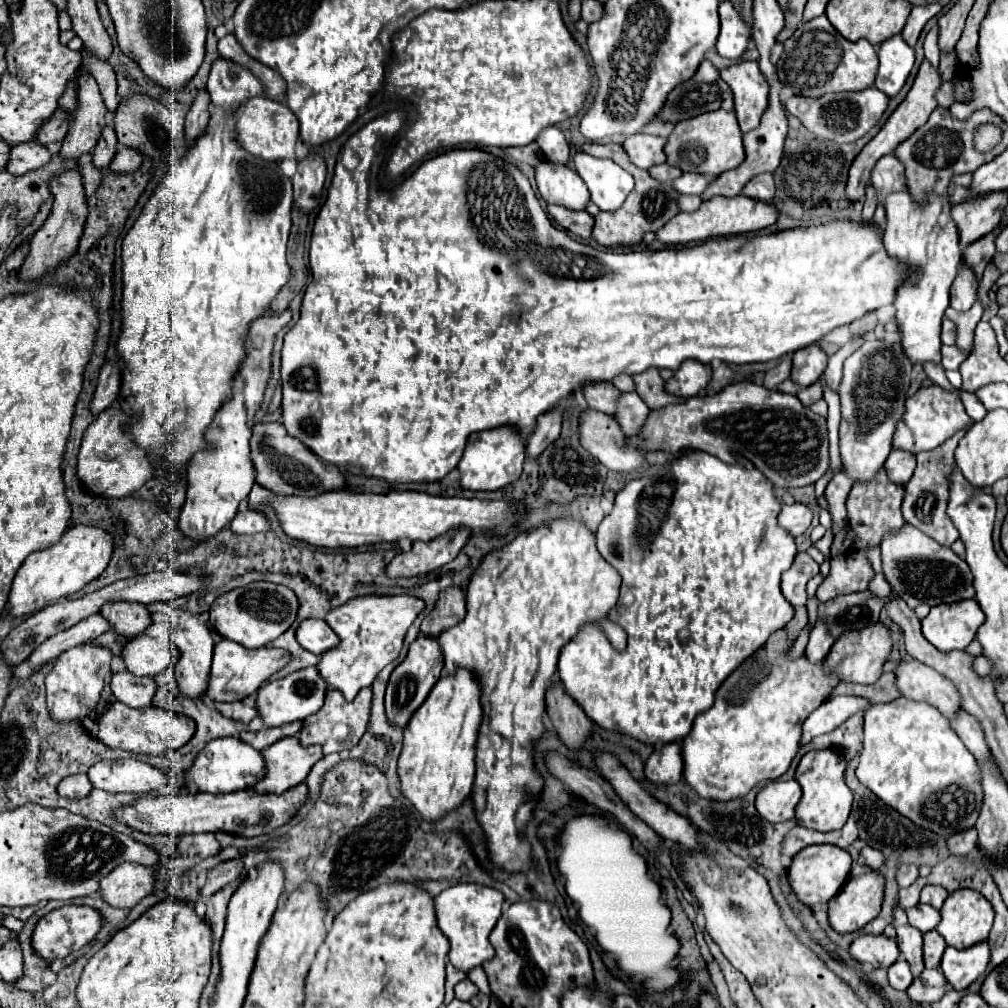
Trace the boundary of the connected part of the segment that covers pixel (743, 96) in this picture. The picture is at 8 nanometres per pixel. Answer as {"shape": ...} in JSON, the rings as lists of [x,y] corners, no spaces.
{"shape":[[[742,61],[720,69],[720,77],[734,93],[734,111],[742,133],[760,125],[760,115],[768,107],[768,83],[758,69],[756,61]]]}

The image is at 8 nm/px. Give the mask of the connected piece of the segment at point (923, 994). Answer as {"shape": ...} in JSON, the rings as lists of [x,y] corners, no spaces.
{"shape":[[[926,969],[914,983],[908,987],[908,995],[916,1003],[934,1003],[948,989],[948,981],[940,969]]]}

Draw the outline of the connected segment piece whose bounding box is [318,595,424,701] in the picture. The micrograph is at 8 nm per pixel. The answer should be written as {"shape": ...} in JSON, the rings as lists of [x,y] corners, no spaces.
{"shape":[[[366,595],[332,609],[326,615],[328,625],[340,637],[340,645],[334,651],[326,651],[318,661],[318,671],[328,679],[332,689],[340,689],[348,701],[352,701],[362,687],[370,687],[378,673],[398,659],[404,643],[404,635],[412,621],[424,611],[424,601],[410,595],[378,597]]]}

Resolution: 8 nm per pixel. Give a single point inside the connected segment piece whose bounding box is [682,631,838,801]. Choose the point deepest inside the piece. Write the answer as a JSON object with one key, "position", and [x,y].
{"position":[751,733]}

